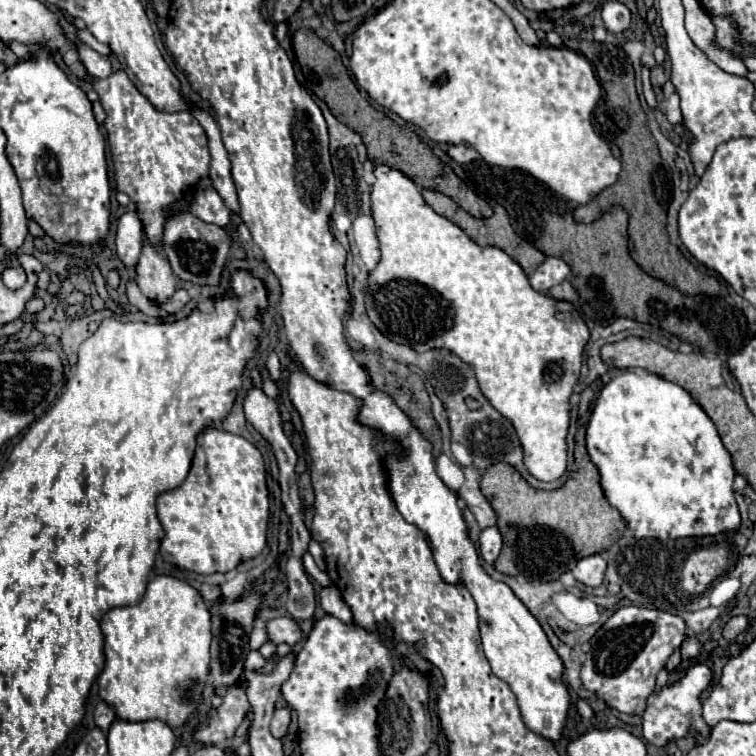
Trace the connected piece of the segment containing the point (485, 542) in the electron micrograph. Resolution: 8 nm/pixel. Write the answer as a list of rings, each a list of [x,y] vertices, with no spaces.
[[[487,527],[481,531],[481,537],[479,537],[479,547],[481,547],[481,555],[487,563],[493,563],[499,553],[501,553],[501,547],[503,547],[503,539],[501,539],[501,533],[497,527]]]

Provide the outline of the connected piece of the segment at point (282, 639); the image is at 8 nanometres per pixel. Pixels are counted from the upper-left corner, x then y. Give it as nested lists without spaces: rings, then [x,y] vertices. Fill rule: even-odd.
[[[275,617],[275,619],[267,621],[267,637],[275,645],[279,645],[279,643],[295,645],[301,639],[301,631],[299,631],[299,625],[295,619]]]

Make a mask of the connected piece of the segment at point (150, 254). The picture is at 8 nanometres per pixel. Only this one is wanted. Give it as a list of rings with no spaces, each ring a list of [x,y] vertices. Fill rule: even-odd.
[[[153,243],[143,245],[135,271],[135,281],[147,299],[165,301],[175,293],[177,277],[173,275],[167,257]]]

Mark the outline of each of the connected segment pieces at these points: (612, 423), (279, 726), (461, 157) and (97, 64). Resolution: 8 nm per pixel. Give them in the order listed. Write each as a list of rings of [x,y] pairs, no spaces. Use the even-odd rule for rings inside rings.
[[[625,369],[599,393],[589,427],[587,451],[601,473],[607,501],[621,513],[635,537],[679,539],[715,535],[739,527],[739,509],[733,497],[735,469],[715,423],[689,391],[655,373]]]
[[[281,707],[281,709],[275,709],[273,713],[273,719],[271,719],[271,733],[281,739],[285,733],[287,733],[287,727],[289,727],[289,721],[291,721],[291,715],[289,715],[289,707]]]
[[[449,145],[449,151],[447,153],[457,163],[469,163],[469,161],[473,161],[473,159],[479,157],[479,153],[475,149],[467,147],[467,145]]]
[[[79,43],[77,49],[79,49],[81,63],[85,65],[85,69],[87,69],[89,75],[93,75],[97,79],[103,79],[103,77],[109,77],[111,75],[111,61],[109,61],[109,57],[99,55],[97,51],[93,51],[85,43]]]

